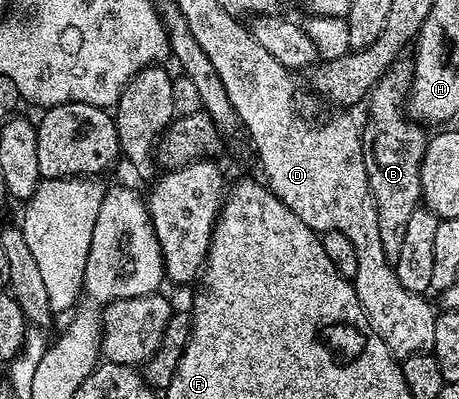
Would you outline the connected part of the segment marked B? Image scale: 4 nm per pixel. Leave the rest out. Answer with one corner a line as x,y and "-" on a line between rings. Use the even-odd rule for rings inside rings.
400,58
389,67
379,78
379,82
369,91
369,117
365,120
365,128
360,129
361,145
363,146
363,166
367,170
367,182
371,190
371,198
375,202
375,218
379,222
379,239
383,242
383,254
391,262
396,262
403,247
403,237
407,231
407,221
411,214
422,203
421,199
421,163
425,153
427,132
415,120
407,115
407,89
413,78
413,66
408,59

